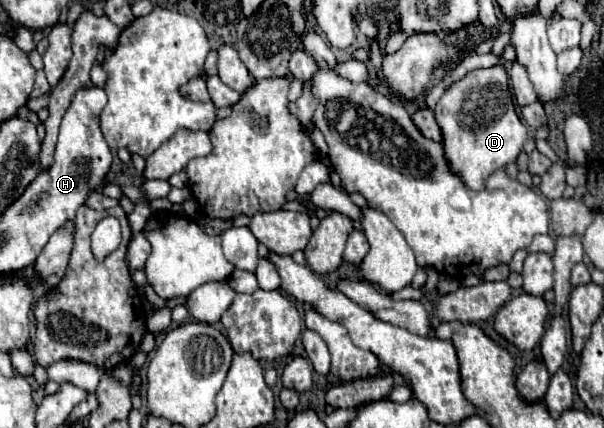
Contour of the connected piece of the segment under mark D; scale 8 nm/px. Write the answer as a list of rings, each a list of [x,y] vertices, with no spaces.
[[[502,63],[490,69],[476,69],[452,83],[438,101],[436,121],[444,135],[444,153],[450,169],[462,177],[470,189],[484,189],[484,181],[518,157],[526,141],[526,127],[516,117],[508,89],[508,71]]]

